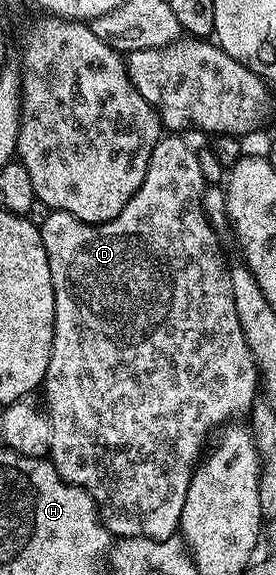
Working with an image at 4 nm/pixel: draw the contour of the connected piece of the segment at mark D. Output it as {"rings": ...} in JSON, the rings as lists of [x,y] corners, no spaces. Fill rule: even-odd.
{"rings":[[[169,133],[158,141],[151,153],[143,185],[111,221],[84,223],[66,211],[51,211],[48,220],[40,227],[41,243],[45,246],[47,261],[51,265],[51,285],[55,289],[55,333],[51,361],[47,365],[43,384],[43,403],[51,421],[48,458],[66,483],[83,488],[97,502],[97,514],[113,537],[134,539],[143,535],[148,539],[170,538],[178,530],[183,501],[187,497],[187,485],[193,476],[194,467],[202,458],[203,448],[211,432],[240,416],[237,414],[244,407],[245,410],[252,408],[259,395],[257,366],[253,364],[251,349],[243,337],[239,313],[235,313],[229,263],[221,252],[223,243],[204,213],[202,199],[207,184],[199,169],[197,151],[189,148],[181,139],[184,138],[180,134]]]}

